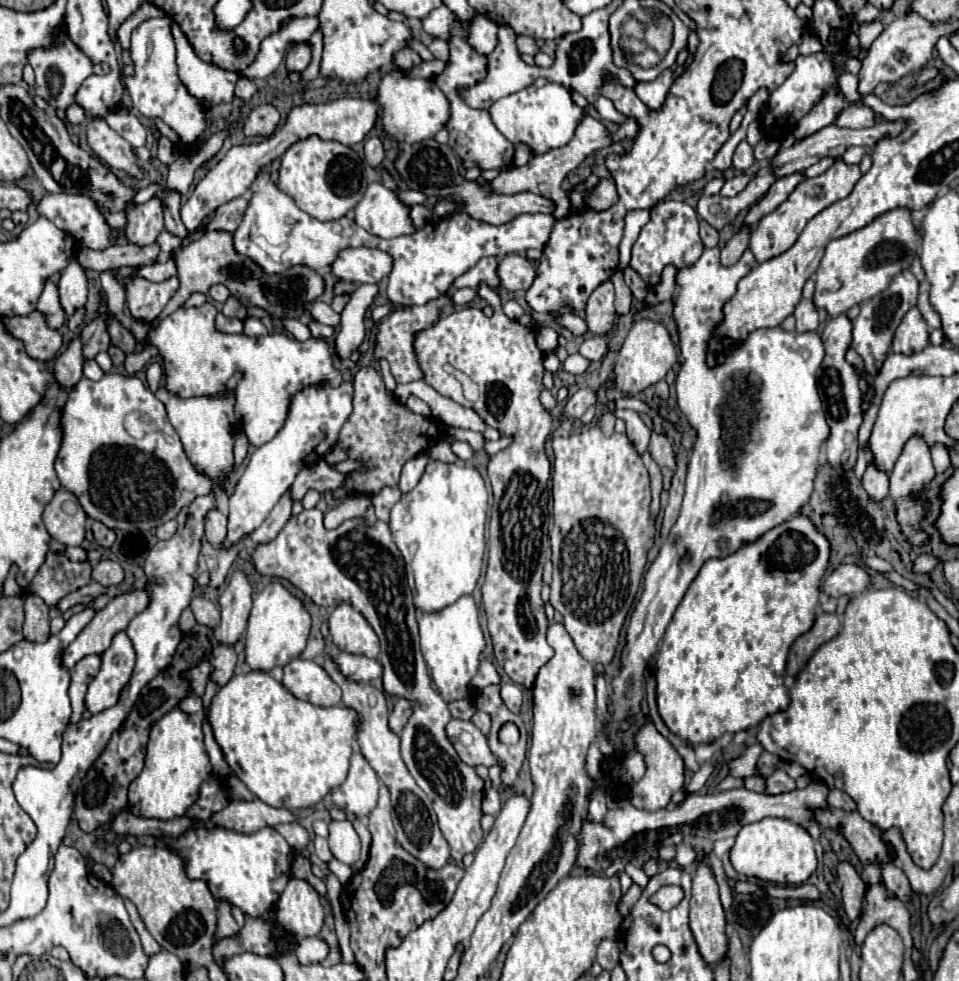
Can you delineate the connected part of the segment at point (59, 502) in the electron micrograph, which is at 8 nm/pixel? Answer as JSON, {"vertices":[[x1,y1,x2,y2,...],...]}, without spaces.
{"vertices":[[56,490,44,508,44,524,50,536,66,546,80,546,86,534,86,512,78,498,68,490]]}

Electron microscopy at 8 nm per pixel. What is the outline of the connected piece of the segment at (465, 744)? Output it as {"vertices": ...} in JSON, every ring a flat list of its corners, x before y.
{"vertices":[[452,718,446,726,446,734,464,764,468,764,468,766,482,764,486,768,498,764,492,750,488,748,486,736,472,722]]}

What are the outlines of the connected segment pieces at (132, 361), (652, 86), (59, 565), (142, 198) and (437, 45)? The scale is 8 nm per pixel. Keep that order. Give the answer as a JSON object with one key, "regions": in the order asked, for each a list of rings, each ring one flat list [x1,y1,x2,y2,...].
{"regions":[[[144,344,144,350,140,352,140,354,128,354,126,356,126,362,124,362,124,366,126,366,126,372,128,374,136,374,138,370,142,370,154,356,158,356,158,350,152,346,152,344]],[[666,70,662,72,654,82,648,82,648,84,636,84,634,92,636,96,654,112,658,112,666,100,666,94,672,86,672,72]],[[48,552,44,566,28,586,30,594,38,594,50,608,68,592,90,584,92,568,88,562,70,562,64,554]],[[154,182,154,184,148,184,144,190,140,190,138,194,136,194,136,198,134,198,134,202,136,204,142,204,142,202,148,202,156,192,158,192,158,188,160,188,160,184,158,182]],[[432,40,432,44,428,46,428,50,434,54,434,58,442,60,442,62,448,62,448,56,450,56,450,48,448,48,448,42,446,40]]]}

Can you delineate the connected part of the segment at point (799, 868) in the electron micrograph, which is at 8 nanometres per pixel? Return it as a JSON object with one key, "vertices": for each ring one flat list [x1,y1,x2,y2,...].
{"vertices":[[762,818,748,824,736,836,736,844,730,850,730,862,736,872,758,878,764,882,774,882,780,886,796,886,806,882,816,870,814,840,806,828,784,818]]}

